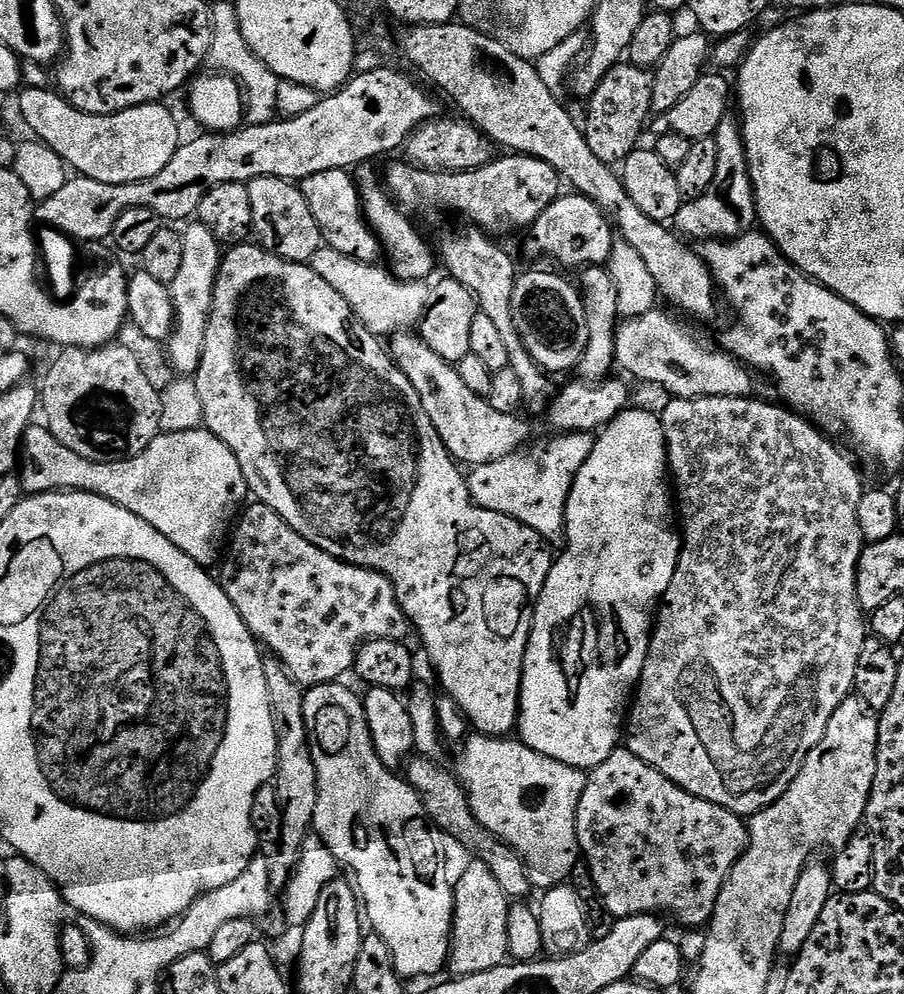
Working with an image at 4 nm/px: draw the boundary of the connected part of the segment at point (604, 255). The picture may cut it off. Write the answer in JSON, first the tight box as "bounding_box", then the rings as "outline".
{"bounding_box":[530,194,617,270],"outline":[[[562,194],[537,218],[530,229],[532,248],[557,260],[564,268],[583,270],[589,266],[607,265],[610,250],[617,237],[614,224],[601,208],[590,198],[579,194]]]}

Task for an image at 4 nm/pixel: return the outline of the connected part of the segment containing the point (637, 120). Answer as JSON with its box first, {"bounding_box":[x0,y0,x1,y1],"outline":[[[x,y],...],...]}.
{"bounding_box":[582,62,654,166],"outline":[[[631,62],[616,64],[602,78],[598,90],[587,101],[588,121],[583,121],[582,131],[588,140],[594,158],[616,166],[630,153],[637,151],[640,135],[653,115],[654,75],[647,68],[639,68]]]}

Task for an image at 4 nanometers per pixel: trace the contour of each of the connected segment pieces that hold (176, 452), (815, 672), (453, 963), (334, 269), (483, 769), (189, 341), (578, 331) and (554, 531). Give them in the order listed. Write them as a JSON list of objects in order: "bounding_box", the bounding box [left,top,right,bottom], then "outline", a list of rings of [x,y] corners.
[{"bounding_box":[18,426,250,566],"outline":[[[32,426],[19,448],[18,475],[28,494],[89,492],[106,498],[122,510],[138,514],[142,522],[170,538],[182,554],[205,566],[221,559],[230,529],[250,496],[234,450],[203,426],[185,432],[161,432],[142,454],[118,462],[90,462],[82,454],[66,450],[47,427]]]},{"bounding_box":[626,396,866,818],"outline":[[[703,396],[693,400],[672,398],[664,412],[659,415],[664,427],[664,437],[668,443],[668,467],[671,479],[674,481],[674,496],[678,501],[678,520],[682,525],[682,543],[678,566],[674,570],[674,578],[670,578],[670,586],[666,586],[666,594],[664,599],[660,601],[660,607],[654,617],[652,641],[648,643],[648,653],[646,654],[646,662],[642,666],[640,683],[636,685],[634,699],[631,701],[630,711],[626,716],[627,751],[634,753],[638,758],[642,758],[642,762],[646,762],[654,770],[658,770],[666,778],[670,778],[670,782],[686,789],[690,794],[694,794],[706,802],[714,802],[714,806],[722,806],[741,818],[750,818],[755,812],[760,812],[766,806],[773,804],[788,789],[790,782],[794,782],[794,778],[798,778],[798,770],[802,770],[802,762],[806,762],[806,754],[810,754],[810,750],[814,750],[814,746],[818,746],[822,734],[826,734],[830,714],[834,714],[834,710],[838,710],[840,703],[853,691],[856,683],[858,654],[862,654],[862,642],[866,638],[866,616],[860,607],[856,593],[856,571],[858,570],[860,555],[866,547],[864,535],[858,526],[858,502],[860,495],[866,490],[865,485],[860,485],[860,472],[824,437],[827,435],[811,420],[781,406],[779,403],[776,403],[777,405],[767,404],[766,401],[760,399],[747,396]]]},{"bounding_box":[447,860,510,977],"outline":[[[472,860],[469,865],[469,868],[466,869],[460,877],[455,877],[454,887],[452,890],[452,897],[454,898],[454,910],[452,911],[452,945],[448,951],[447,967],[450,969],[450,972],[452,968],[451,975],[453,977],[469,976],[470,974],[482,974],[482,970],[494,970],[498,965],[505,963],[505,961],[509,959],[508,939],[506,938],[506,918],[508,917],[508,909],[510,907],[508,896],[502,890],[501,884],[495,880],[494,874],[490,871],[490,869],[488,869],[486,862],[482,862],[481,860]]]},{"bounding_box":[310,246,432,338],"outline":[[[321,246],[312,255],[310,266],[322,274],[322,278],[326,278],[326,282],[330,282],[330,286],[334,286],[334,290],[346,298],[346,302],[350,302],[350,310],[354,310],[362,326],[381,338],[419,325],[430,302],[432,290],[425,281],[399,280],[387,267],[354,262],[354,258],[346,258],[346,254],[338,254],[338,250],[327,246]]]},{"bounding_box":[454,734,588,890],"outline":[[[472,734],[463,741],[462,747],[464,749],[461,750],[460,757],[456,760],[454,773],[457,780],[464,787],[464,792],[468,795],[470,810],[474,810],[474,818],[478,818],[478,822],[482,822],[482,826],[486,826],[486,830],[490,830],[495,836],[502,838],[522,857],[525,866],[528,867],[528,877],[530,878],[533,889],[547,890],[557,888],[558,885],[565,883],[569,879],[568,875],[576,868],[576,860],[578,864],[582,856],[580,843],[576,837],[576,815],[578,814],[578,802],[582,798],[584,787],[588,781],[587,775],[581,769],[566,766],[554,758],[546,758],[546,754],[538,754],[538,750],[530,750],[530,746],[526,746],[524,741],[519,738],[501,738],[498,736]]]},{"bounding_box":[166,222,222,378],"outline":[[[199,222],[192,223],[187,225],[187,227],[189,226],[188,229],[183,229],[182,266],[178,269],[178,274],[174,277],[174,282],[170,286],[172,308],[176,312],[176,319],[172,326],[172,334],[166,341],[168,360],[172,363],[172,368],[176,371],[176,374],[184,378],[195,377],[198,366],[200,365],[202,350],[204,349],[204,339],[206,338],[206,326],[208,325],[210,310],[212,309],[212,299],[214,298],[214,282],[218,278],[218,270],[220,269],[220,261],[222,259],[222,245],[220,240],[214,238],[214,234],[210,234],[210,230],[206,230],[204,224]]]},{"bounding_box":[514,272,588,374],"outline":[[[528,272],[525,276],[523,273],[514,286],[514,326],[534,362],[549,374],[571,373],[586,350],[588,331],[584,298],[573,281],[572,284],[552,272]]]},{"bounding_box":[467,432,596,546],"outline":[[[565,432],[553,437],[537,448],[529,447],[525,452],[513,452],[506,458],[475,465],[467,478],[472,501],[480,508],[506,514],[542,534],[549,545],[556,546],[566,536],[564,515],[574,478],[586,466],[586,458],[590,458],[590,450],[596,445],[596,436],[590,432]]]}]

